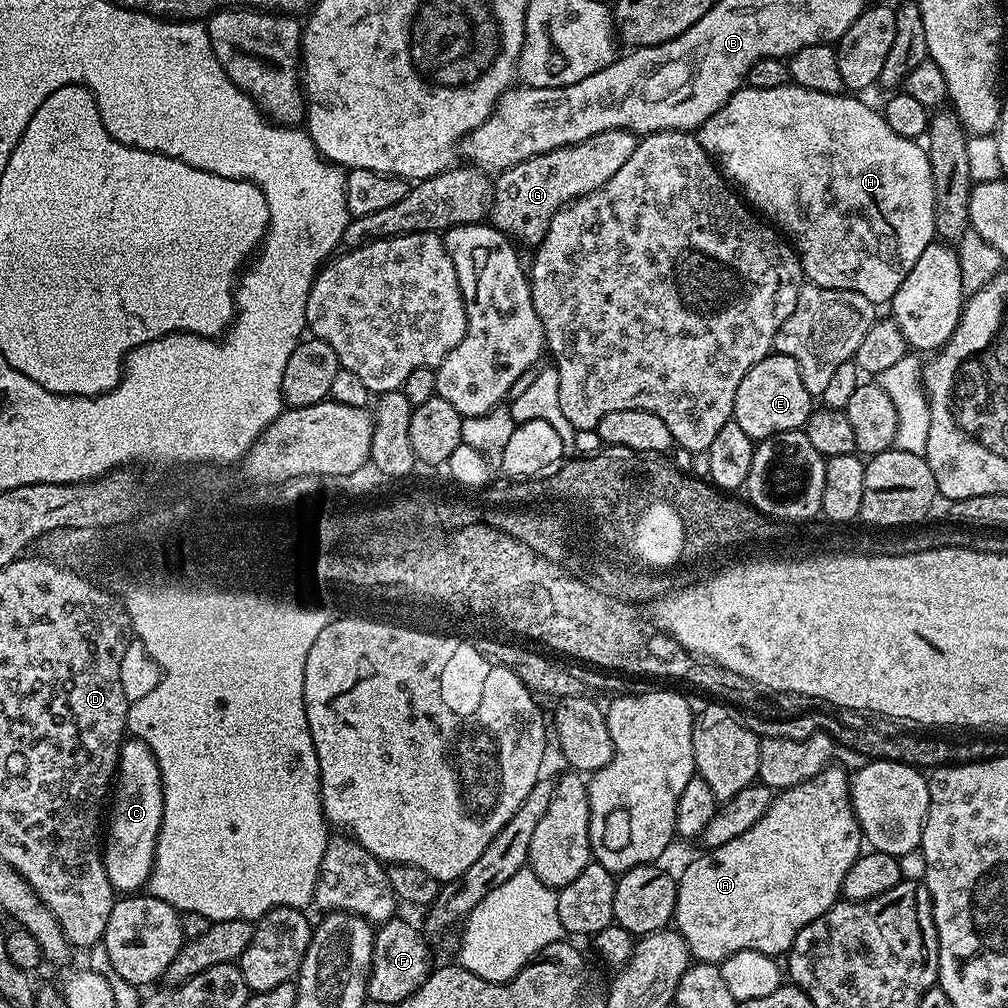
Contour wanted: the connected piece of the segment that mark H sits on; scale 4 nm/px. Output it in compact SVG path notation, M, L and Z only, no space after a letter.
M791 82L777 88L745 86L737 90L729 98L726 106L714 113L700 127L698 139L700 145L706 149L709 156L718 165L721 173L739 189L743 199L761 217L767 218L777 229L787 233L800 257L800 265L804 267L805 277L818 286L837 288L838 290L854 290L858 294L862 294L862 298L870 298L872 304L887 305L894 298L898 286L902 286L902 282L906 282L910 270L914 270L914 264L918 262L918 258L922 258L922 250L926 250L926 246L930 246L937 239L934 226L934 204L936 202L934 178L927 147L910 138L902 138L902 134L894 134L894 130L890 130L883 115L877 109L875 112L870 105L863 104L855 95L822 94Z

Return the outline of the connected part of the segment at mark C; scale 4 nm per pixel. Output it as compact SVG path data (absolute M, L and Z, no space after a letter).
M143 738L125 739L120 748L118 779L110 800L110 819L102 848L106 874L117 893L139 893L152 876L160 831L164 826L164 804L164 778L155 750Z

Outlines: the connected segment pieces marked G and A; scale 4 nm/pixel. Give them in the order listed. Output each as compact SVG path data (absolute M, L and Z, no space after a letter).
M608 130L578 144L535 156L513 168L505 168L497 177L492 195L492 227L521 245L539 246L556 215L573 200L581 200L606 186L606 182L610 182L626 162L630 162L630 154L634 154L637 143L635 132Z
M829 766L823 768L814 778L810 778L793 788L783 789L773 799L766 814L750 830L746 830L746 834L738 834L738 838L730 838L730 842L705 851L703 853L705 856L700 856L697 860L690 861L685 866L684 873L679 873L677 885L678 898L676 899L674 924L680 935L688 943L688 949L692 951L693 957L699 963L719 966L724 963L726 958L730 958L742 950L758 950L767 956L773 958L779 957L779 952L780 955L787 953L794 942L794 938L798 938L798 934L806 925L814 922L822 914L826 914L841 899L846 874L850 870L850 866L854 866L856 859L862 855L862 849L865 847L866 841L862 835L856 812L852 808L849 773L846 774L842 769L836 767Z

